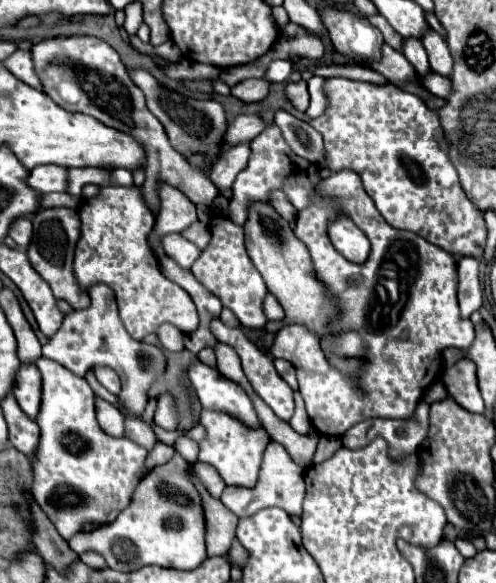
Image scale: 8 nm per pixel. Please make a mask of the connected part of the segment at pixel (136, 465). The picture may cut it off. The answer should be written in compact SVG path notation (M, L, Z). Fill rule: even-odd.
M48 358L36 360L36 366L42 374L42 402L36 416L36 424L40 426L40 440L32 460L32 494L60 536L68 540L72 534L80 532L84 524L108 524L116 520L116 516L128 506L132 492L140 482L147 451L134 444L130 438L112 438L102 432L94 416L94 392L84 378L74 376L58 362L48 362Z

